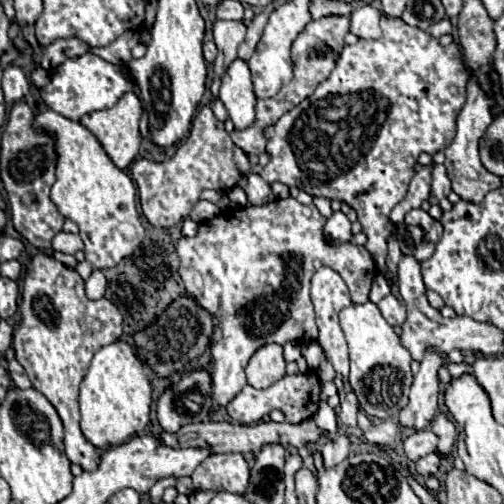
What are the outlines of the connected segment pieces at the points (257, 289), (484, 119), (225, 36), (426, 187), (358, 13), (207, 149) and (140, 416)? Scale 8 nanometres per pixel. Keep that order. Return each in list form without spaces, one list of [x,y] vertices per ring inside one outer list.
[[[277,198],[263,206],[247,206],[241,210],[221,210],[207,222],[199,224],[199,230],[191,238],[181,238],[177,244],[179,274],[185,282],[185,290],[213,316],[213,408],[227,406],[227,402],[239,394],[247,384],[245,366],[253,352],[265,344],[287,344],[287,342],[313,342],[317,338],[315,310],[307,304],[307,286],[311,276],[321,268],[333,268],[347,284],[355,304],[365,304],[369,300],[371,282],[377,274],[371,254],[363,246],[329,244],[323,236],[325,218],[319,214],[315,204],[303,206],[295,198]]]
[[[471,78],[469,84],[467,84],[467,102],[465,102],[465,106],[459,112],[459,118],[457,118],[457,134],[455,134],[453,142],[445,148],[445,156],[447,156],[445,158],[445,168],[447,168],[449,180],[453,184],[453,192],[461,200],[473,202],[473,204],[481,202],[487,192],[491,192],[495,188],[501,188],[501,178],[495,176],[495,174],[489,174],[485,170],[485,166],[479,160],[479,150],[477,150],[479,138],[485,134],[489,122],[493,122],[493,114],[491,114],[493,104],[495,104],[495,96],[487,94],[479,86],[479,82],[475,78]]]
[[[215,20],[213,24],[213,40],[217,44],[217,58],[213,62],[213,82],[211,82],[211,98],[219,98],[221,74],[229,68],[229,64],[237,58],[237,48],[245,38],[245,24],[231,20]]]
[[[431,162],[429,166],[423,166],[421,170],[415,172],[411,184],[409,184],[409,192],[405,196],[405,200],[401,204],[397,204],[391,212],[391,220],[393,224],[401,224],[403,222],[403,216],[413,210],[413,208],[419,208],[425,200],[429,200],[431,196],[431,172],[433,172],[433,166],[437,162]]]
[[[363,6],[351,14],[351,32],[359,38],[381,38],[381,12],[375,6]]]
[[[209,106],[201,108],[193,118],[191,134],[183,140],[175,156],[163,164],[139,158],[133,162],[131,172],[139,186],[139,200],[147,220],[157,228],[169,228],[189,216],[193,206],[199,202],[203,190],[231,190],[251,170],[247,154],[237,148],[223,124],[215,118]]]
[[[119,340],[115,344],[103,346],[93,356],[89,372],[79,386],[79,406],[81,430],[97,450],[119,446],[121,442],[139,434],[149,424],[151,384],[147,380],[143,362],[135,356],[133,346]]]

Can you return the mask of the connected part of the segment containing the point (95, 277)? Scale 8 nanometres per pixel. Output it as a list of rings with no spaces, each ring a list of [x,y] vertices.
[[[93,270],[93,274],[89,276],[89,280],[85,284],[87,298],[89,300],[99,300],[105,294],[105,288],[107,288],[107,280],[105,280],[103,272],[101,270]]]

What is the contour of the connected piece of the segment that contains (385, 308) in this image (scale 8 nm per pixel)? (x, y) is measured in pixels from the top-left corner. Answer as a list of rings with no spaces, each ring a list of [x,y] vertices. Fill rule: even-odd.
[[[393,294],[381,298],[381,300],[377,302],[377,308],[381,310],[383,318],[385,318],[393,328],[399,328],[399,326],[405,322],[405,316],[407,316],[405,306],[403,306],[403,302],[397,300]]]

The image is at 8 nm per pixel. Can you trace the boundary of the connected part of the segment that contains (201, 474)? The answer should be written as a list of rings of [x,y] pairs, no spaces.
[[[241,454],[209,456],[191,474],[191,480],[197,492],[227,490],[233,494],[243,494],[249,482],[249,464]]]

